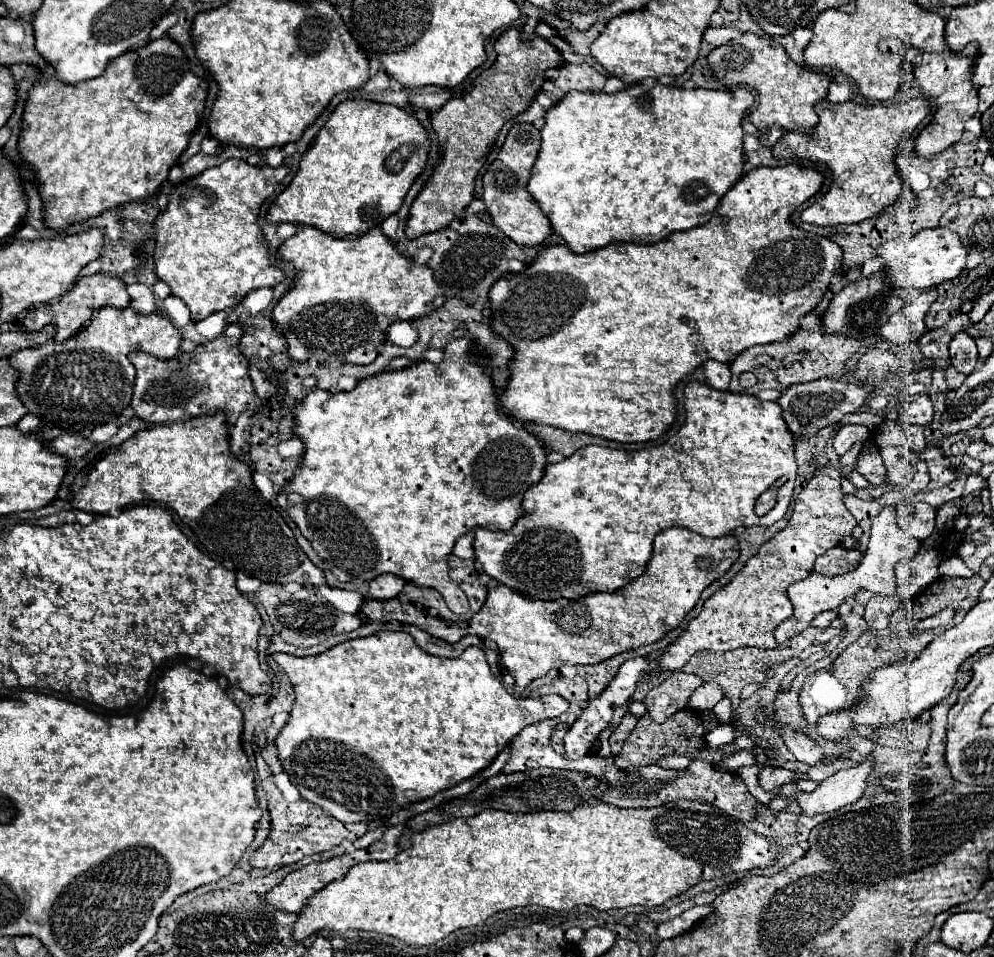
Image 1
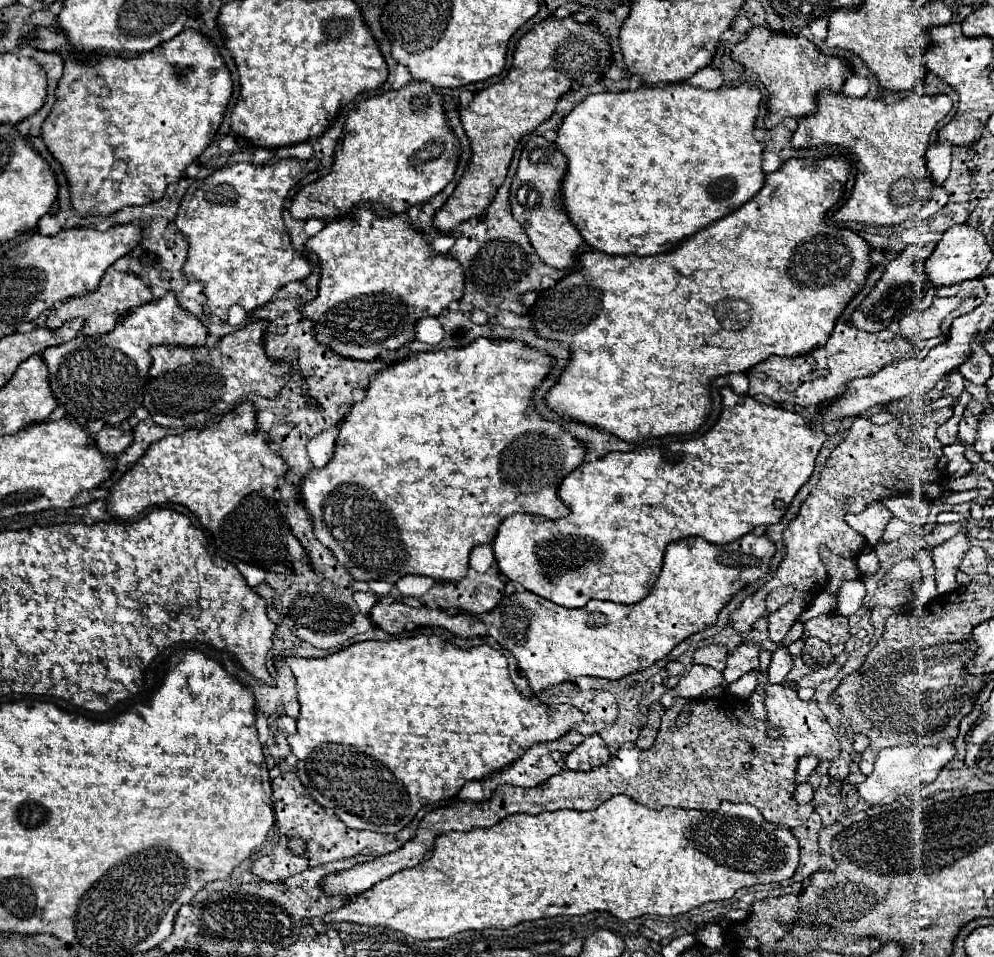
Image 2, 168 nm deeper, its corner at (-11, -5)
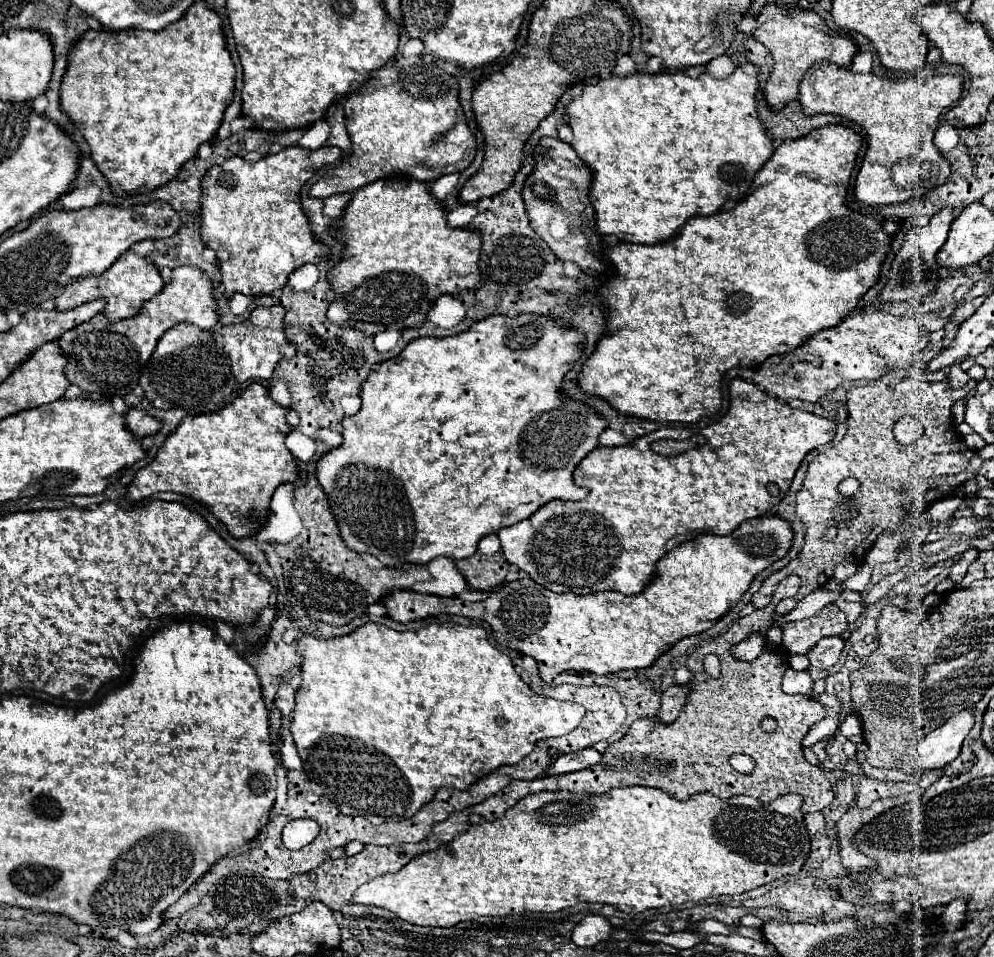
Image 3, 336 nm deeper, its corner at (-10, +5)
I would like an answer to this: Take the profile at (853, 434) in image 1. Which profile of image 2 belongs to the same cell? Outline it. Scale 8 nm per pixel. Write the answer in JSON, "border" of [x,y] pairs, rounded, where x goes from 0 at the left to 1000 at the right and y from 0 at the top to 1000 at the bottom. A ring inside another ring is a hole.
{"border":[[[899,418],[893,420],[893,431],[899,435],[895,441],[883,445],[877,443],[875,437],[863,435],[859,443],[855,445],[849,462],[841,466],[825,493],[823,506],[817,510],[813,520],[807,525],[803,539],[795,545],[795,550],[789,554],[791,564],[791,585],[785,589],[783,598],[775,608],[771,608],[759,623],[751,625],[746,633],[736,642],[736,654],[742,660],[755,660],[757,652],[771,642],[771,623],[783,612],[799,610],[801,621],[799,625],[777,639],[773,644],[773,660],[775,669],[779,673],[785,673],[791,660],[797,656],[797,652],[803,648],[803,644],[809,639],[811,631],[819,627],[827,619],[827,612],[833,610],[833,598],[823,581],[823,568],[831,568],[837,577],[843,577],[843,581],[851,583],[863,583],[871,573],[871,562],[863,558],[853,545],[849,543],[847,522],[853,520],[853,535],[865,537],[873,527],[887,525],[895,518],[907,518],[907,516],[926,516],[926,508],[930,504],[942,504],[948,506],[954,499],[952,487],[954,479],[948,472],[948,464],[942,460],[942,447],[950,443],[958,435],[958,426],[948,428],[936,428],[932,418]],[[913,431],[920,437],[920,451],[924,454],[924,466],[909,466],[903,458],[899,458],[899,451],[903,451],[905,445],[905,433]]]}

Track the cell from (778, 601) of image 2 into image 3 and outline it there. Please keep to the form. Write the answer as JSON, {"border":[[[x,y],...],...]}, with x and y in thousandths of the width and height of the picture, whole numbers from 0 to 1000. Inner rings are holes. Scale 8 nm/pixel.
{"border":[[[792,602],[782,610],[782,617],[774,633],[760,637],[758,642],[743,648],[747,652],[743,650],[735,652],[733,660],[721,665],[717,671],[709,675],[699,677],[693,683],[689,696],[697,704],[693,713],[695,723],[679,754],[675,754],[673,759],[665,759],[659,754],[659,750],[645,750],[635,757],[633,765],[625,773],[617,775],[609,784],[605,794],[609,798],[593,800],[576,809],[548,811],[536,817],[528,817],[528,815],[514,817],[512,821],[508,821],[508,825],[502,825],[498,832],[490,834],[488,838],[462,846],[460,851],[454,851],[448,859],[436,863],[434,874],[440,876],[442,880],[452,880],[462,869],[470,867],[472,851],[482,851],[490,857],[498,857],[504,855],[510,844],[518,842],[522,834],[532,830],[560,828],[560,825],[572,825],[576,830],[607,830],[615,823],[637,821],[637,819],[663,823],[681,836],[691,836],[703,828],[715,828],[723,834],[749,830],[774,840],[788,830],[806,830],[808,851],[822,848],[834,842],[840,834],[836,828],[836,817],[828,805],[816,800],[808,792],[808,782],[806,782],[806,773],[810,771],[810,767],[820,754],[832,748],[832,740],[816,727],[790,725],[786,721],[786,706],[794,698],[790,681],[768,679],[764,688],[760,688],[758,692],[743,692],[733,683],[735,673],[741,673],[747,667],[752,667],[754,660],[762,660],[762,658],[770,660],[778,652],[780,633],[784,631],[784,627],[802,621],[804,612],[806,612],[806,604]],[[715,681],[725,681],[725,708],[721,711],[711,708],[707,702],[707,688]],[[770,746],[778,748],[784,757],[784,761],[778,767],[770,767],[766,763],[766,750]],[[741,786],[754,788],[760,794],[760,805],[756,809],[743,809],[733,800],[733,790]]]}

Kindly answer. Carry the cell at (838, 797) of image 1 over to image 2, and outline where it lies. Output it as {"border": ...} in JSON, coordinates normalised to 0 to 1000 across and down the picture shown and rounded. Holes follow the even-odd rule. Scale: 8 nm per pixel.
{"border":[[[946,775],[944,780],[911,780],[911,782],[889,782],[881,792],[879,807],[865,819],[865,832],[877,842],[899,838],[913,825],[924,825],[938,819],[944,807],[962,790],[960,775]]]}

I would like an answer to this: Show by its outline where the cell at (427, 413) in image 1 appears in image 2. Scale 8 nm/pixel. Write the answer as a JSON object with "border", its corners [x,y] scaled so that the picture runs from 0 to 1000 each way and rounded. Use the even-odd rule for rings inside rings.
{"border":[[[481,353],[467,364],[453,366],[437,366],[437,368],[419,368],[410,374],[392,380],[392,385],[380,389],[372,395],[366,418],[354,422],[348,433],[348,439],[342,445],[342,454],[338,460],[336,479],[326,489],[314,489],[304,504],[304,522],[316,545],[318,562],[336,577],[340,587],[350,594],[350,598],[358,606],[388,606],[398,610],[408,600],[433,602],[447,608],[461,608],[471,598],[471,581],[477,571],[493,568],[501,556],[503,545],[519,535],[539,537],[553,543],[561,543],[571,539],[571,529],[565,527],[561,518],[561,510],[565,502],[577,493],[590,476],[590,466],[584,464],[565,443],[547,439],[535,418],[535,410],[547,399],[553,391],[555,376],[549,368],[533,364],[531,359],[517,353]]]}

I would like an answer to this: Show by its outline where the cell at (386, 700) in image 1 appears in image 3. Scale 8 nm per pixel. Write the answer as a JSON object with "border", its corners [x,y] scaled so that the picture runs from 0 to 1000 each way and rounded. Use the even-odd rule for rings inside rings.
{"border":[[[446,650],[446,652],[432,652],[422,658],[399,660],[383,652],[367,652],[367,654],[361,654],[357,660],[343,667],[327,669],[327,667],[317,667],[313,662],[307,662],[299,671],[299,683],[305,688],[305,694],[303,694],[305,711],[297,729],[293,767],[297,773],[299,786],[305,794],[305,805],[315,817],[319,817],[325,823],[327,832],[333,838],[337,838],[345,851],[365,853],[377,863],[385,859],[401,859],[401,857],[413,855],[446,821],[468,825],[476,817],[486,813],[492,805],[524,796],[524,792],[528,792],[536,784],[538,775],[576,765],[589,748],[589,740],[585,736],[564,734],[564,731],[538,725],[518,702],[514,688],[492,673],[490,660],[484,654],[462,654],[458,650]]]}

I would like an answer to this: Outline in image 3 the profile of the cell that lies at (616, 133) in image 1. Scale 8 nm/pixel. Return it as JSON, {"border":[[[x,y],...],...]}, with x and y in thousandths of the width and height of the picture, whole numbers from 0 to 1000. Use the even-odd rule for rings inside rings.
{"border":[[[747,67],[741,69],[739,75],[727,84],[717,82],[713,77],[703,77],[701,82],[689,79],[687,75],[665,75],[665,77],[635,77],[629,82],[611,82],[605,84],[603,88],[593,88],[587,92],[587,96],[570,111],[570,121],[572,121],[572,132],[576,136],[576,157],[587,165],[587,169],[591,171],[591,176],[597,182],[597,190],[593,196],[593,209],[599,217],[599,236],[603,245],[617,245],[623,251],[629,253],[637,253],[637,255],[663,255],[671,249],[675,249],[677,245],[681,245],[685,240],[685,236],[697,228],[697,226],[715,226],[719,222],[723,222],[727,217],[727,213],[731,209],[739,209],[743,211],[760,182],[768,176],[768,171],[776,165],[778,161],[778,150],[776,144],[772,142],[768,130],[762,123],[762,109],[760,109],[760,98],[764,92],[762,86],[762,75],[764,71],[758,67]]]}

